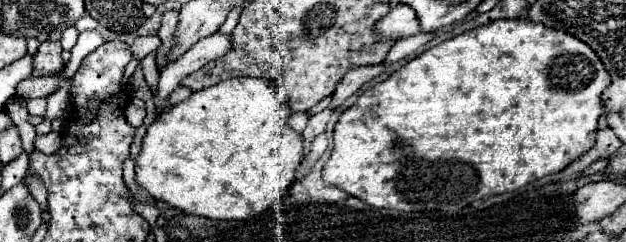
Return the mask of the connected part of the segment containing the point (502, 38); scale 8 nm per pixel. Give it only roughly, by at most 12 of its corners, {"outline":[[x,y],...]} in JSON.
{"outline":[[490,22],[340,116],[326,184],[454,212],[596,142],[578,38]]}

